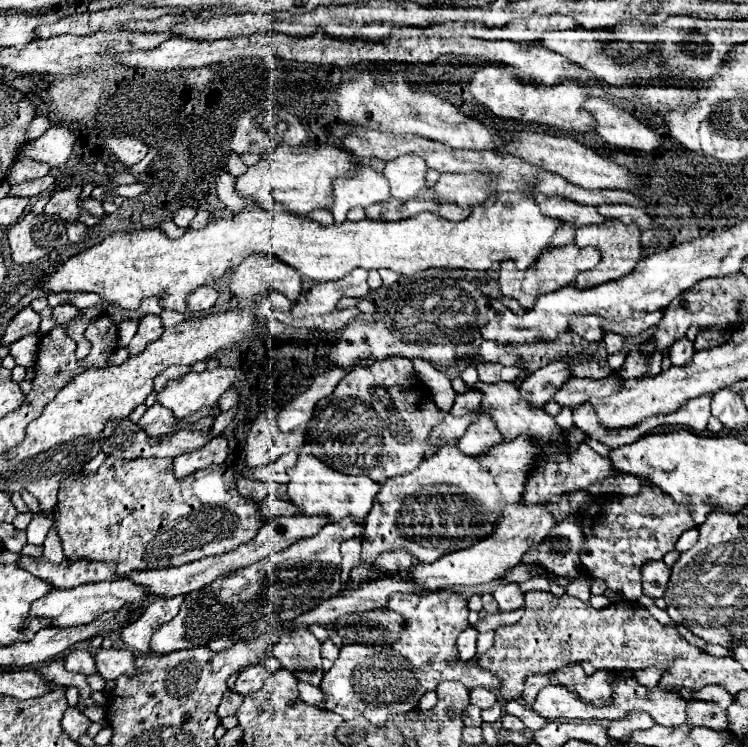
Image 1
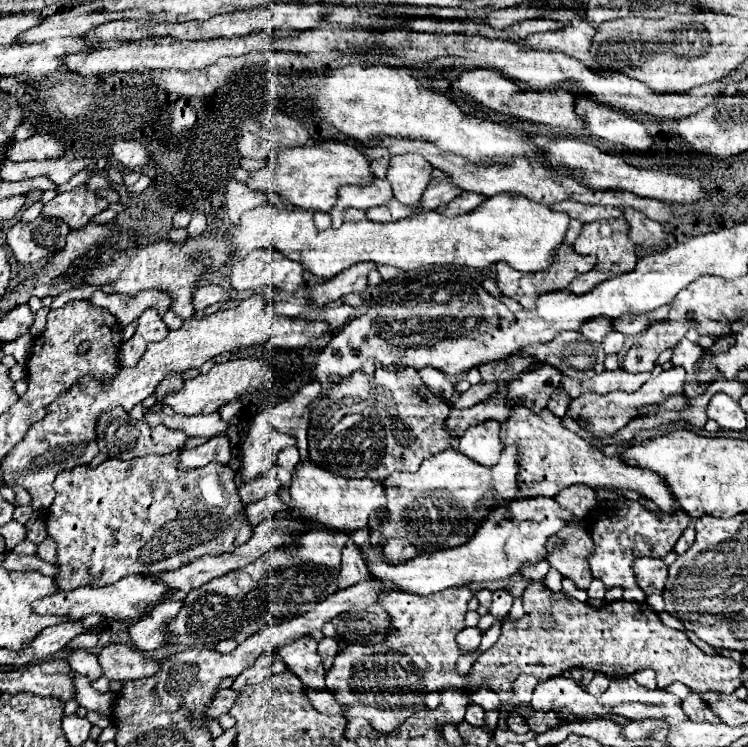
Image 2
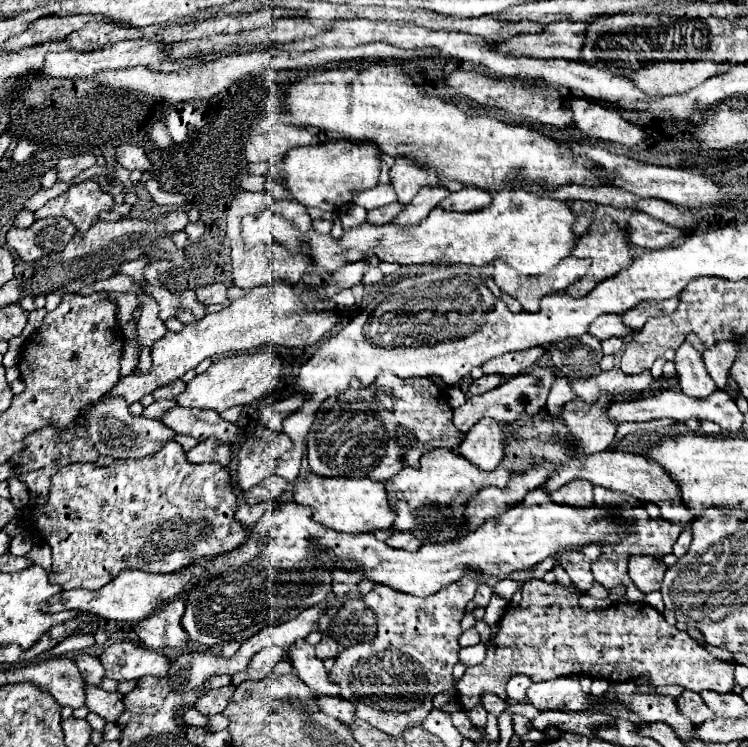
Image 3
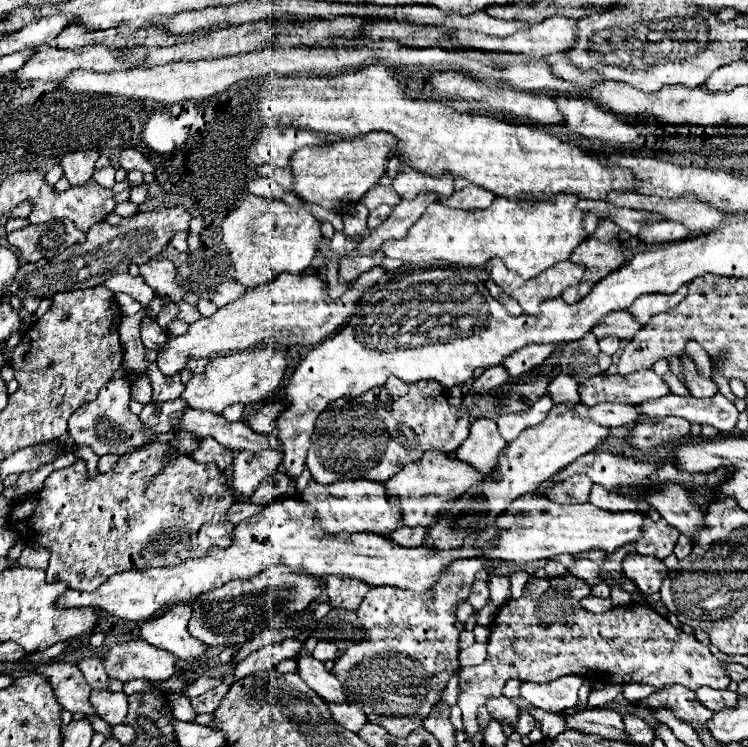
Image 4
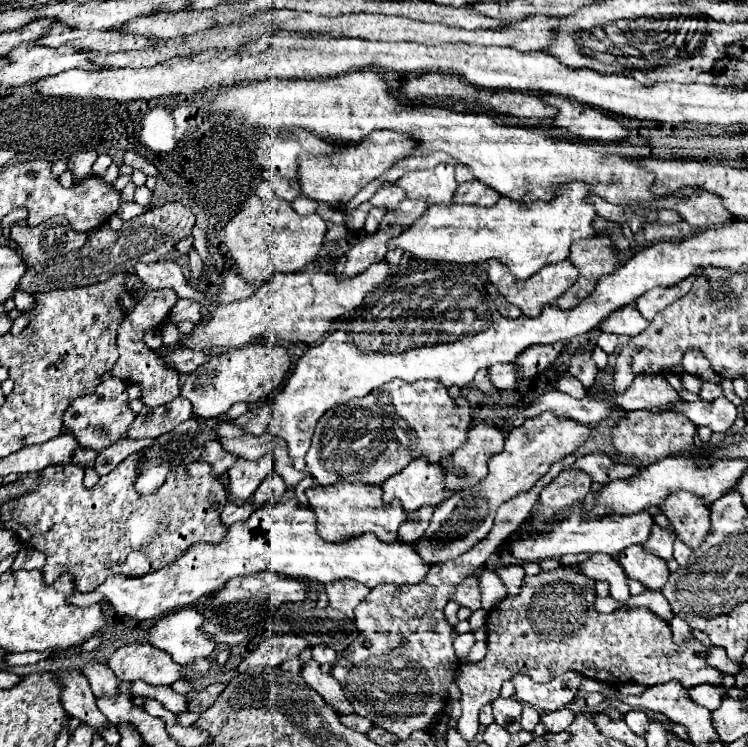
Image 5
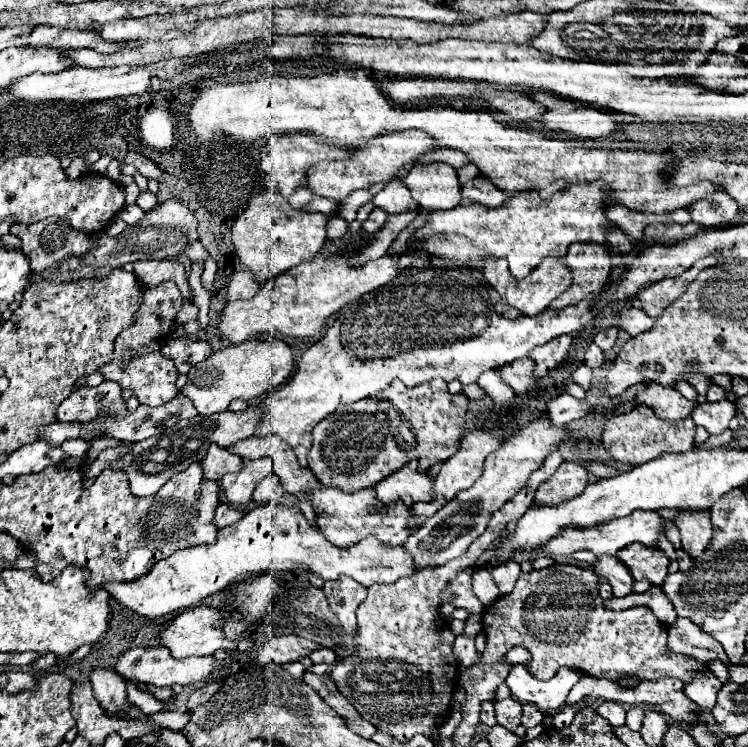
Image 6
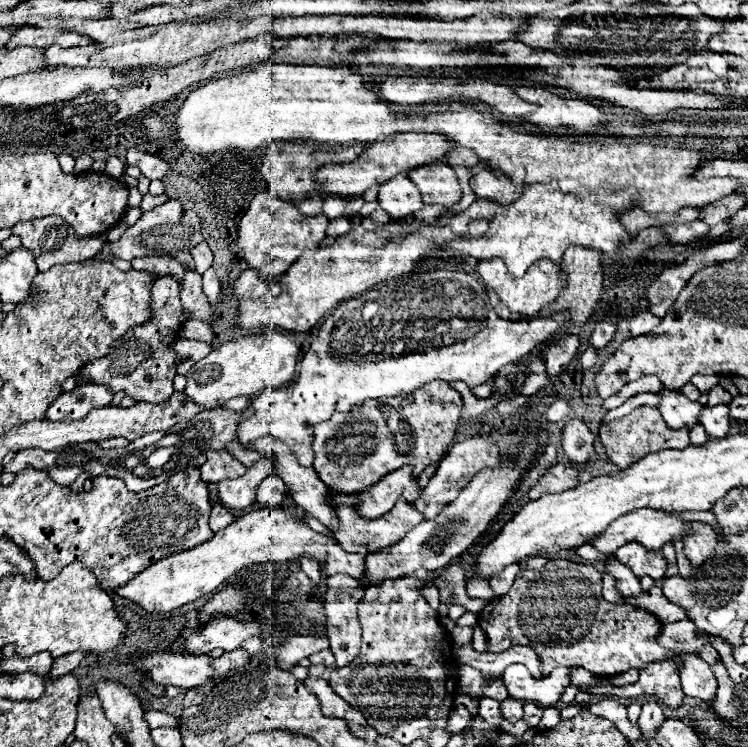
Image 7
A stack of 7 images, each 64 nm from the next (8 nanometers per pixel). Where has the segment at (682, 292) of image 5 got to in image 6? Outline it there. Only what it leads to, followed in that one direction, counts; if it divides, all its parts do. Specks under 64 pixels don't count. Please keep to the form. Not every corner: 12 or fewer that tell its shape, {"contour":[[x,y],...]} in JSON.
{"contour":[[716,256],[700,260],[678,278],[660,280],[638,292],[642,310],[658,318],[682,296],[694,274],[714,266]]}

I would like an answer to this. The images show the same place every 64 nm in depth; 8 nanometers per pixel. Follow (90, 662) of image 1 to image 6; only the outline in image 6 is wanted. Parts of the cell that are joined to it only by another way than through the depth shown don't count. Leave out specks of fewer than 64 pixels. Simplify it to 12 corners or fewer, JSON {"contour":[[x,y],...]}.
{"contour":[[94,668],[90,682],[96,700],[110,714],[128,706],[124,678]]}

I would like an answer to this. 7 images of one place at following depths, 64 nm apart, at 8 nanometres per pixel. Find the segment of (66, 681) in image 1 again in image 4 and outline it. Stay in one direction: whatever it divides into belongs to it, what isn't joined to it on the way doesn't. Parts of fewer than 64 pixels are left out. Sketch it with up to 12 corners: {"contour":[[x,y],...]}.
{"contour":[[124,692],[90,694],[96,714],[110,726],[126,718]]}

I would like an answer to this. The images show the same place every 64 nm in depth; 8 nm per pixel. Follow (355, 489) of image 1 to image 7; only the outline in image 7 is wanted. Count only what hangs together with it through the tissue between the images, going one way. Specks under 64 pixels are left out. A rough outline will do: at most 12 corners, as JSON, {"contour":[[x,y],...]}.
{"contour":[[336,494],[340,528],[330,536],[348,552],[400,542],[424,516],[399,500],[376,520],[358,496]]}

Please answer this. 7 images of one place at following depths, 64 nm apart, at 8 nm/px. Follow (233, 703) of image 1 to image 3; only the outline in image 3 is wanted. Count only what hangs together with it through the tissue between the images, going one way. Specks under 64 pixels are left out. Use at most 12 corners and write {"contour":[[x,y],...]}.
{"contour":[[234,686],[210,690],[196,704],[204,716],[220,714],[234,694]]}

